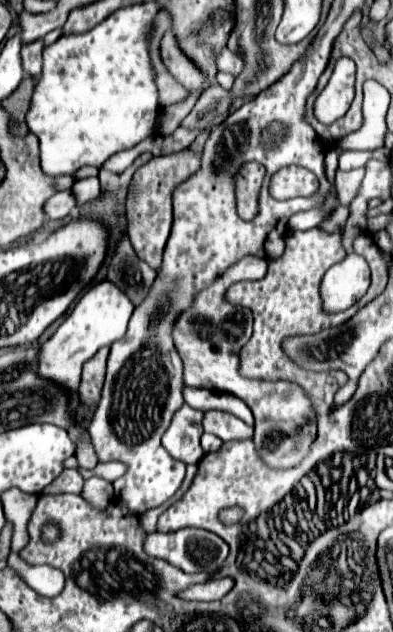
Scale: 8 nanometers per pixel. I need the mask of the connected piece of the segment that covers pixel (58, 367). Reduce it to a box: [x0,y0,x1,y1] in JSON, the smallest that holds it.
[40,282,134,390]

